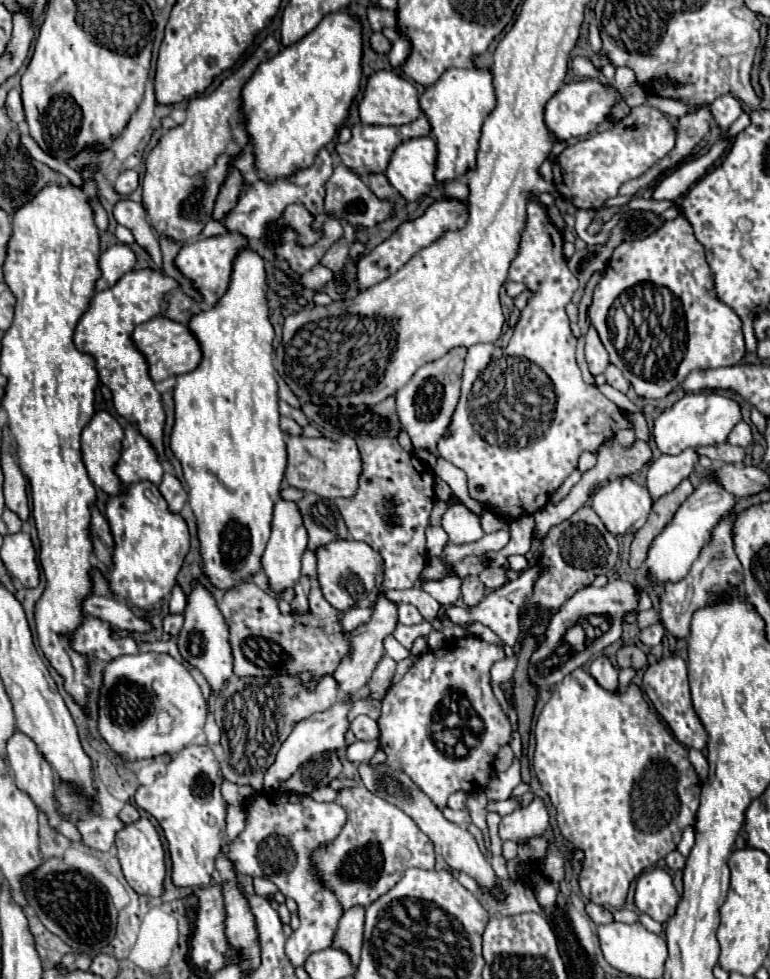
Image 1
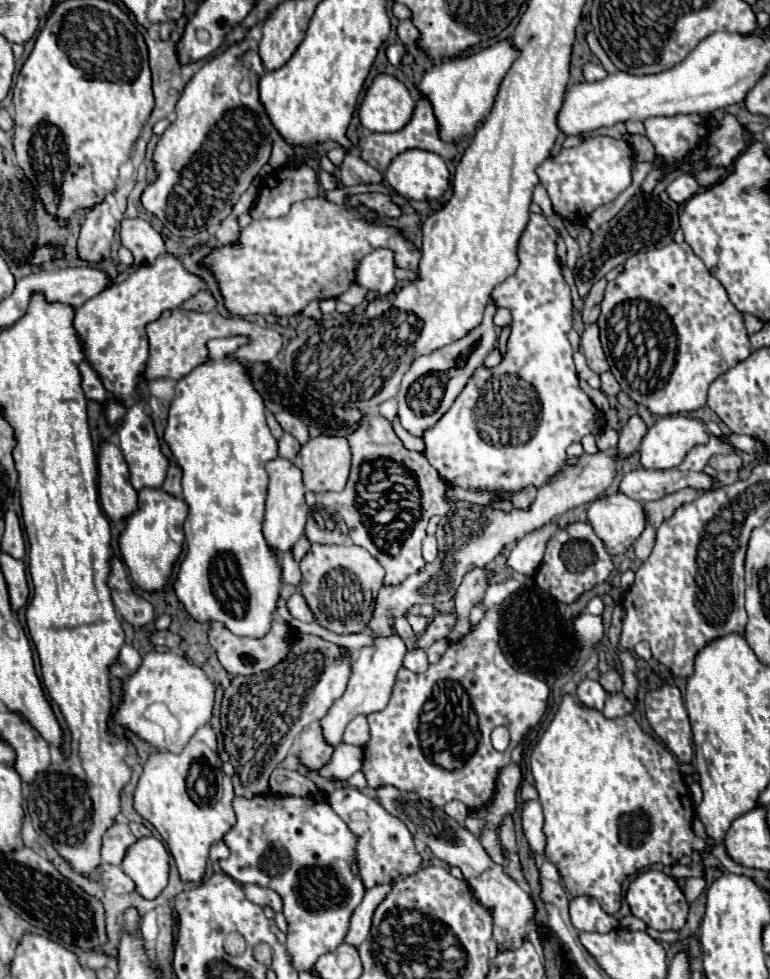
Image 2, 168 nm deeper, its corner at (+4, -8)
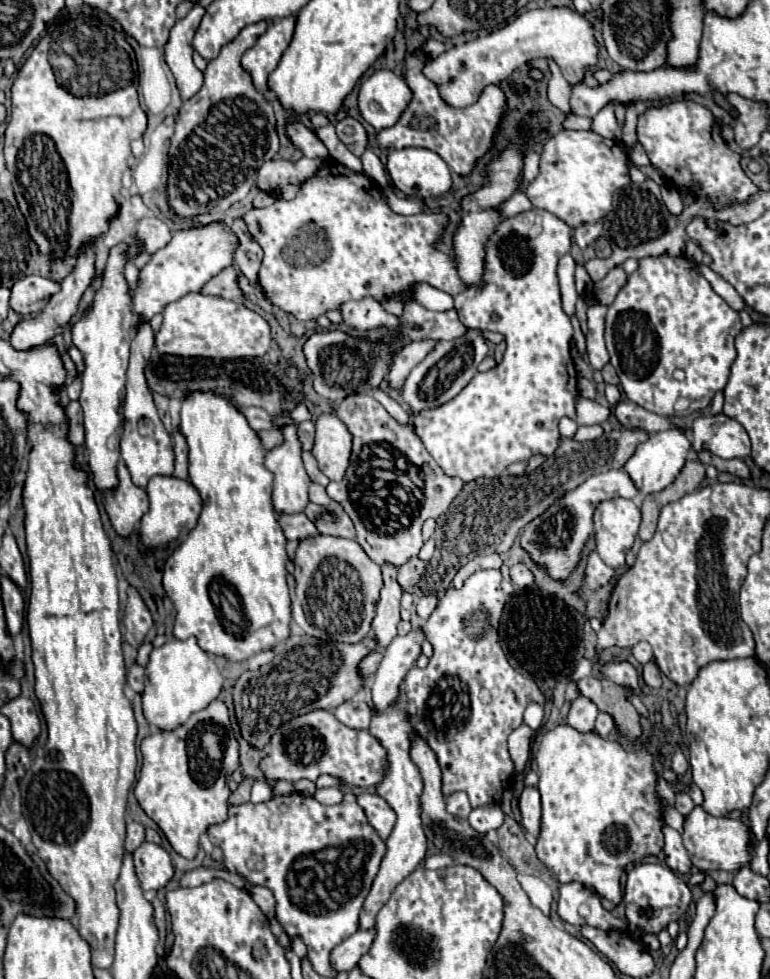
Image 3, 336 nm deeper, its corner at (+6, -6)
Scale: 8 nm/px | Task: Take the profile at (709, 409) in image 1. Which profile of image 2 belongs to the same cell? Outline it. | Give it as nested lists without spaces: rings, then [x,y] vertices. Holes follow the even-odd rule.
[[[670,415],[670,417],[660,417],[644,435],[640,443],[640,465],[644,469],[672,469],[678,467],[680,461],[684,461],[686,453],[698,445],[698,443],[708,443],[708,431],[706,425],[698,419],[686,417],[686,415]]]

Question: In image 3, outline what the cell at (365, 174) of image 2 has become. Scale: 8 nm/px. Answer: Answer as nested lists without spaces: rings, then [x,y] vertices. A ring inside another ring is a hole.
[[[344,117],[338,125],[336,125],[336,133],[342,139],[342,143],[356,155],[362,157],[366,143],[368,143],[368,135],[364,131],[364,127],[360,125],[360,121],[352,119],[352,117]]]

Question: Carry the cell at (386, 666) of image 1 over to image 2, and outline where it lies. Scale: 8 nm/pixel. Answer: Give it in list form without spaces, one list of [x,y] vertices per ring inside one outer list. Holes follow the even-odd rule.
[[[372,633],[372,637],[374,637],[374,643],[370,647],[362,647],[360,651],[354,653],[352,675],[350,675],[346,693],[332,705],[332,709],[326,713],[326,717],[320,719],[320,725],[324,729],[324,739],[330,745],[342,743],[344,727],[356,715],[368,715],[368,713],[376,713],[376,711],[384,709],[388,705],[390,695],[392,695],[392,685],[394,685],[398,669],[402,667],[402,659],[406,655],[406,645],[398,637],[398,633],[394,633],[390,637],[380,637],[380,635]]]

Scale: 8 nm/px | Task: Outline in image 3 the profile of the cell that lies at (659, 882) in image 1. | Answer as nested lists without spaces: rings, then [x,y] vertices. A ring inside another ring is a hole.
[[[644,863],[636,865],[628,873],[628,881],[624,887],[624,905],[628,927],[636,933],[636,925],[644,925],[648,933],[658,933],[670,921],[678,921],[692,901],[692,893],[684,879],[680,879],[672,869],[658,865],[658,863]]]

